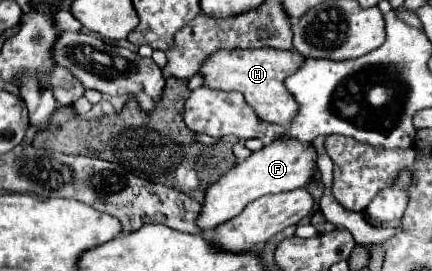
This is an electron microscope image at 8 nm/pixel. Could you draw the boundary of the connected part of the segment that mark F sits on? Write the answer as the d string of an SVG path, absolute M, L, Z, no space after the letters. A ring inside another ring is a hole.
M286 140L286 142L272 142L264 146L258 152L252 152L246 160L238 162L234 168L230 168L218 182L214 182L204 196L202 210L198 214L198 226L202 232L214 230L216 226L224 224L226 220L238 216L246 204L252 200L266 196L266 194L278 194L278 192L288 192L296 188L304 188L314 172L316 164L316 150L308 142L298 142L298 140Z

